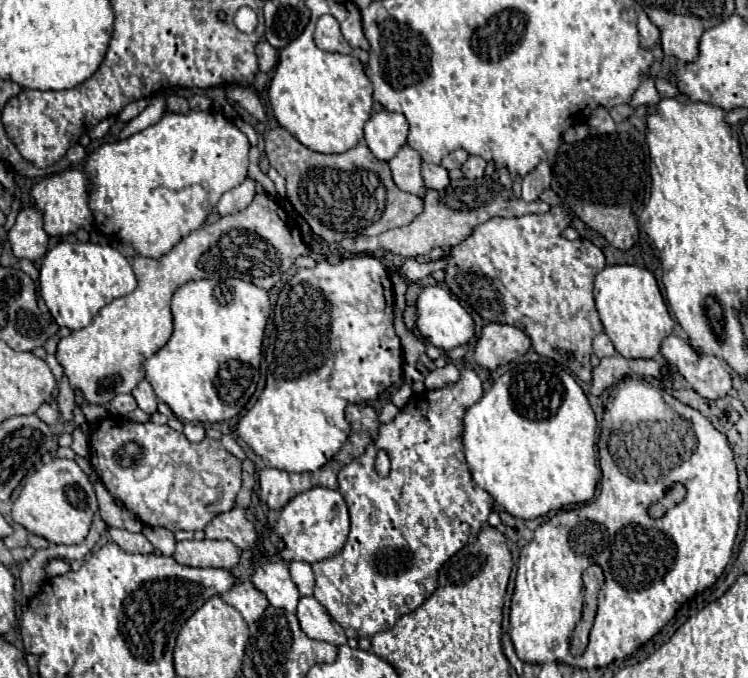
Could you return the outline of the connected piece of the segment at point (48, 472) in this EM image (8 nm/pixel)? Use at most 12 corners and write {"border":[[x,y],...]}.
{"border":[[54,458],[12,506],[54,544],[86,538],[98,500],[80,466]]}

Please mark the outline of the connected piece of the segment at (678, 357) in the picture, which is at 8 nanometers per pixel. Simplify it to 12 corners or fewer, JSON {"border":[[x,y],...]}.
{"border":[[674,334],[662,354],[700,396],[728,396],[724,360],[698,354]]}

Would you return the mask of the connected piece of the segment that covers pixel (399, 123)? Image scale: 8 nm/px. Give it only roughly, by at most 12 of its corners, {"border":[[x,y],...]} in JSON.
{"border":[[380,110],[364,126],[368,148],[392,160],[406,144],[404,114]]}

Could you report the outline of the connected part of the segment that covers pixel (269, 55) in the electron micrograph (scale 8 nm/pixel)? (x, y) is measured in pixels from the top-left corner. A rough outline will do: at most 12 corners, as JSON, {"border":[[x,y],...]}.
{"border":[[260,40],[256,56],[260,70],[270,72],[278,60],[278,50],[268,40]]}

